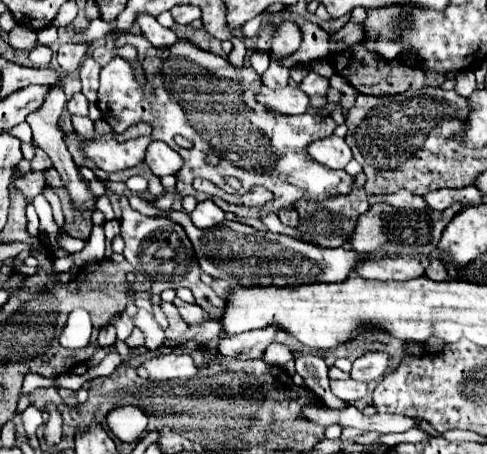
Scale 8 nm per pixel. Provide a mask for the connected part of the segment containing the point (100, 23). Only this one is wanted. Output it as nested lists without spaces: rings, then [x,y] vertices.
[[[97,18],[90,22],[89,26],[79,35],[72,38],[73,43],[84,43],[107,36],[116,28],[117,22],[113,20],[106,22]]]

